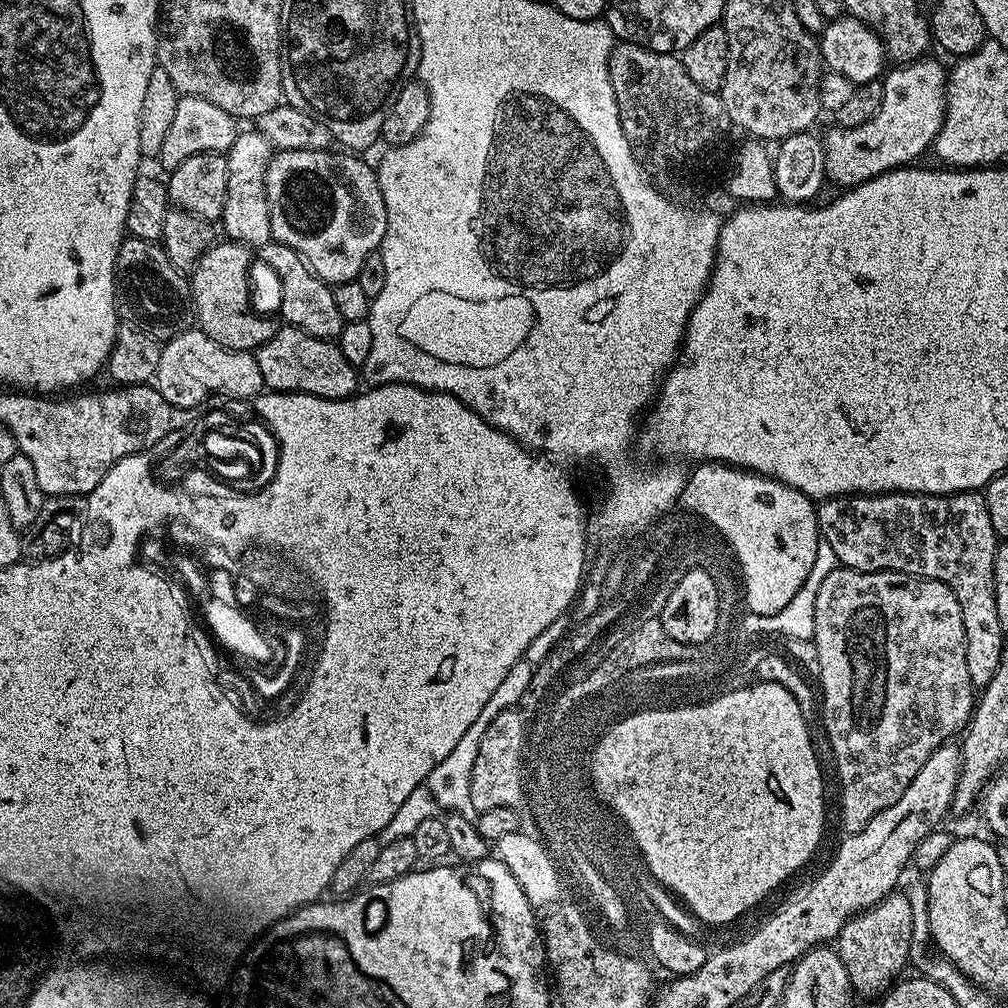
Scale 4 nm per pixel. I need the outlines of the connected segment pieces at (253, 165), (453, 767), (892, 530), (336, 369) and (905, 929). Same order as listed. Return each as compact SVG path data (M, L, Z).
M255 130L241 131L227 150L228 165L230 166L230 178L226 185L226 206L222 217L224 224L223 235L237 244L245 244L250 250L258 250L262 246L273 243L270 230L270 206L266 198L266 170L270 166L274 155L274 149L269 140Z
M519 660L514 662L514 666L510 666L506 678L502 678L502 683L494 690L494 694L486 701L486 706L478 714L478 718L466 730L466 734L462 734L462 738L454 745L454 750L450 750L450 754L446 754L446 758L442 758L442 762L438 762L438 766L434 766L434 770L430 770L426 785L434 801L440 810L445 813L458 812L475 820L478 813L474 806L474 798L470 794L470 782L474 774L474 761L478 759L478 746L482 743L482 734L486 734L486 726L490 726L490 722L494 722L494 718L498 718L498 714L502 714L502 710L507 708L516 708L521 703L523 695L530 686L534 665L529 660Z
M979 491L951 492L948 496L925 496L918 492L836 496L832 500L822 500L816 504L816 525L820 531L820 539L830 542L830 550L834 550L837 561L845 568L853 568L859 572L905 572L911 576L924 576L928 580L937 580L950 586L950 590L954 590L954 598L958 598L958 606L962 606L962 626L966 630L966 666L970 669L970 682L976 690L983 690L987 686L990 678L994 678L994 673L998 670L998 658L1002 658L1002 642L1006 638L1006 629L1002 622L998 622L998 609L994 602L994 554L998 537L990 522L990 510Z
M291 326L277 327L274 338L255 349L254 355L262 372L265 389L274 392L305 392L327 400L347 400L357 395L358 369L346 362L339 343L314 338L306 330Z
M902 894L887 896L872 908L852 916L842 926L834 947L846 966L846 974L852 983L853 993L860 996L876 996L888 991L910 960L910 942L914 930L914 914L910 902Z

